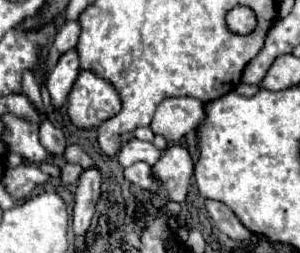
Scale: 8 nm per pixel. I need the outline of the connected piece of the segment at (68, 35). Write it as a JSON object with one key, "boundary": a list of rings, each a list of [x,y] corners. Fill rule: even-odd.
{"boundary":[[[67,21],[67,23],[57,31],[55,41],[53,41],[51,49],[49,49],[49,57],[47,57],[45,69],[51,69],[65,51],[69,51],[69,49],[73,49],[73,47],[77,45],[79,33],[81,33],[79,21]]]}

